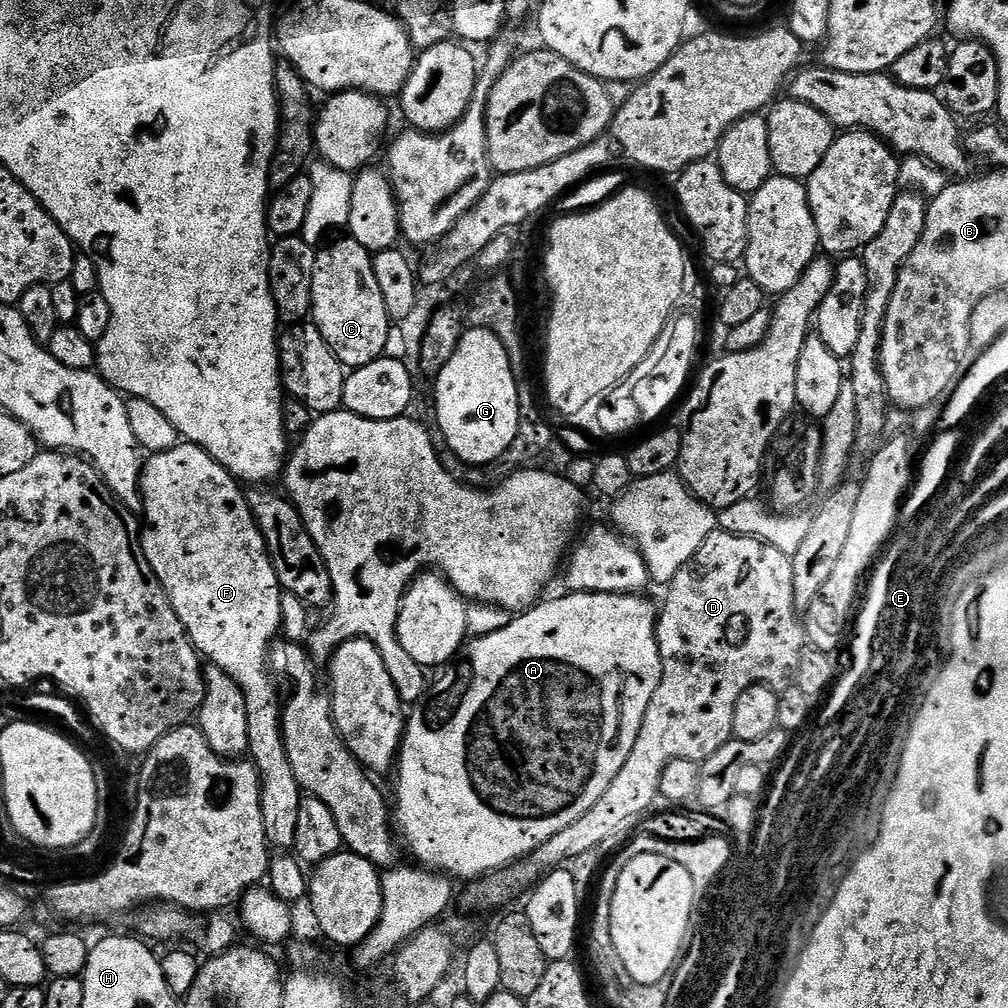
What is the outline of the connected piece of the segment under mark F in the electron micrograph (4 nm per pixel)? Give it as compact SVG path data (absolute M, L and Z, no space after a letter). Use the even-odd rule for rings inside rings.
M177 442L170 450L151 453L143 461L140 469L140 499L142 501L142 535L140 545L150 562L150 566L154 570L154 574L158 578L158 582L164 588L164 593L168 596L170 606L174 606L174 614L178 614L178 618L182 622L186 634L192 639L192 644L196 648L196 651L200 653L201 657L211 667L226 670L226 674L230 674L230 678L234 678L234 682L238 682L238 686L246 698L247 755L250 757L252 763L256 765L256 769L260 775L262 826L266 829L268 843L276 850L295 849L296 843L294 842L294 837L298 834L298 810L300 809L302 799L302 789L298 778L294 778L294 770L290 770L290 760L284 746L284 735L280 729L282 692L280 696L275 682L272 681L274 679L273 673L270 671L270 653L272 646L277 643L278 637L282 632L280 627L280 623L282 622L282 589L278 582L278 574L274 574L274 566L268 557L268 547L260 533L260 527L256 525L256 519L252 516L245 489L242 487L241 481L237 480L235 476L231 476L218 462L214 462L214 458L210 458L210 454L206 454L206 450L202 450L196 444Z

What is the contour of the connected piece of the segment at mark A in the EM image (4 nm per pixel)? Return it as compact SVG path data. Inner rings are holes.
M568 592L563 595L557 600L537 602L527 612L513 615L508 624L502 626L502 630L494 630L494 634L469 639L460 649L458 662L445 667L437 675L441 676L437 678L436 685L433 683L424 696L411 705L394 764L394 828L402 840L404 835L417 865L429 870L437 868L457 881L471 882L515 864L542 846L542 842L578 822L578 818L582 818L582 814L586 814L586 810L590 810L590 806L606 794L610 782L618 778L618 770L626 766L626 758L630 758L630 750L634 750L634 742L638 742L638 730L642 730L646 706L650 706L650 698L654 698L654 690L658 690L658 682L662 678L664 662L656 641L657 605L643 600L643 595L627 592Z

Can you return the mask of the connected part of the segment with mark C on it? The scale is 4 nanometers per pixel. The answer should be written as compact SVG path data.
M351 238L316 252L310 320L348 370L361 368L384 356L390 321L378 280L374 278L372 257L373 253Z

